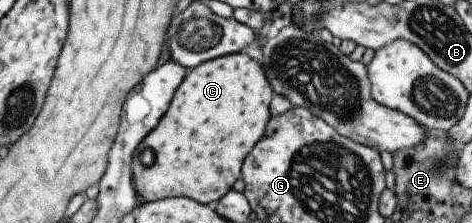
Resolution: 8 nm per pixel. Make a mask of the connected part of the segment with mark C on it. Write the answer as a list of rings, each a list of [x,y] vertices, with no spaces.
[[[244,53],[194,66],[182,78],[156,127],[133,151],[131,178],[139,201],[190,198],[212,205],[220,199],[241,177],[243,159],[263,136],[273,94],[260,64]]]

